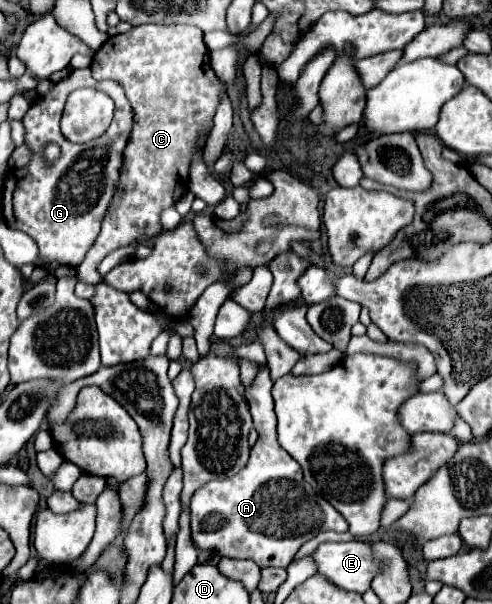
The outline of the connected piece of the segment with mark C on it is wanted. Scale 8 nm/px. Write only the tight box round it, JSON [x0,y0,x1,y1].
[77,25,225,285]

